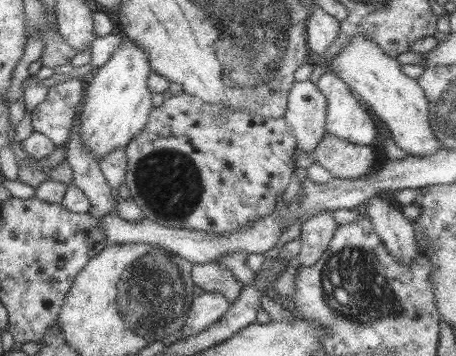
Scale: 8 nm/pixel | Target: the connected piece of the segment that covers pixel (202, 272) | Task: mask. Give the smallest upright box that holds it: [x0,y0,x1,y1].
[191,263,243,304]

